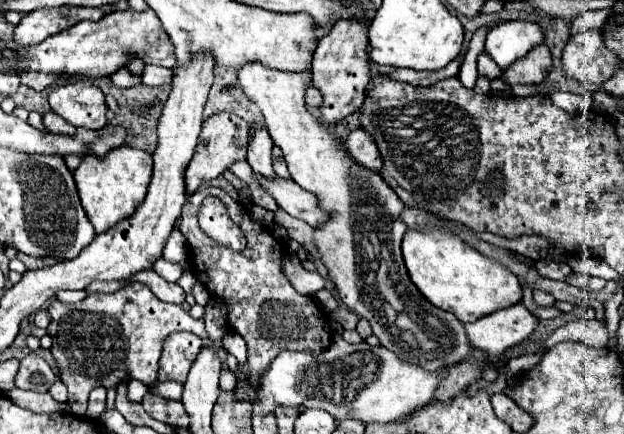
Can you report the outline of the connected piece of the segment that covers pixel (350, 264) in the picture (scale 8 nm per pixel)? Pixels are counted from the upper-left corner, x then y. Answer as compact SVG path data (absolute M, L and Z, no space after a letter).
M246 62L238 68L238 84L244 90L244 94L262 110L274 144L280 146L284 152L284 160L288 164L292 180L296 184L300 184L304 190L316 194L318 200L322 202L322 208L332 214L324 226L316 228L314 240L320 250L322 262L328 268L330 280L338 288L340 300L350 310L360 314L362 318L366 318L372 324L374 334L380 338L380 344L384 348L392 350L394 354L398 354L400 360L418 364L426 370L454 366L472 348L466 340L462 322L452 312L444 312L444 310L432 306L408 278L408 272L406 272L406 266L402 260L402 252L400 252L400 242L406 232L406 226L398 218L398 214L404 208L400 198L394 194L392 188L388 188L388 184L380 178L378 172L372 172L372 170L356 164L348 156L344 144L332 132L324 130L324 126L306 110L304 94L306 94L310 80L312 80L310 66L302 72L270 70L268 66L262 66L262 62Z

